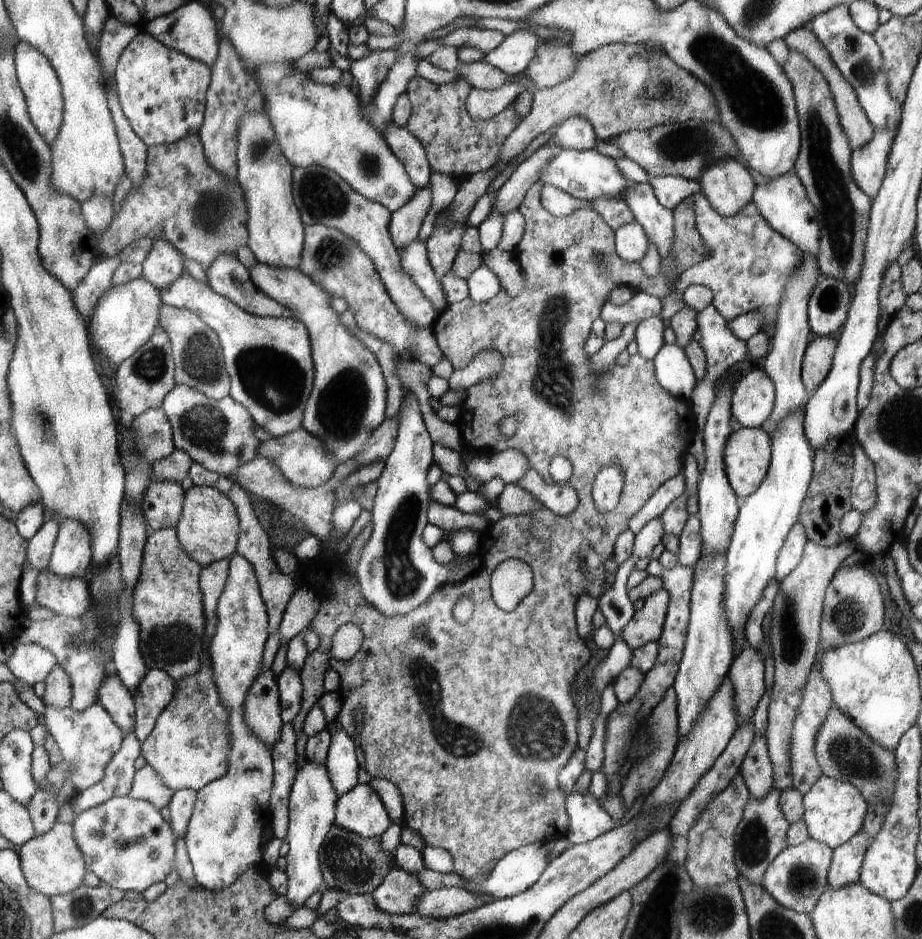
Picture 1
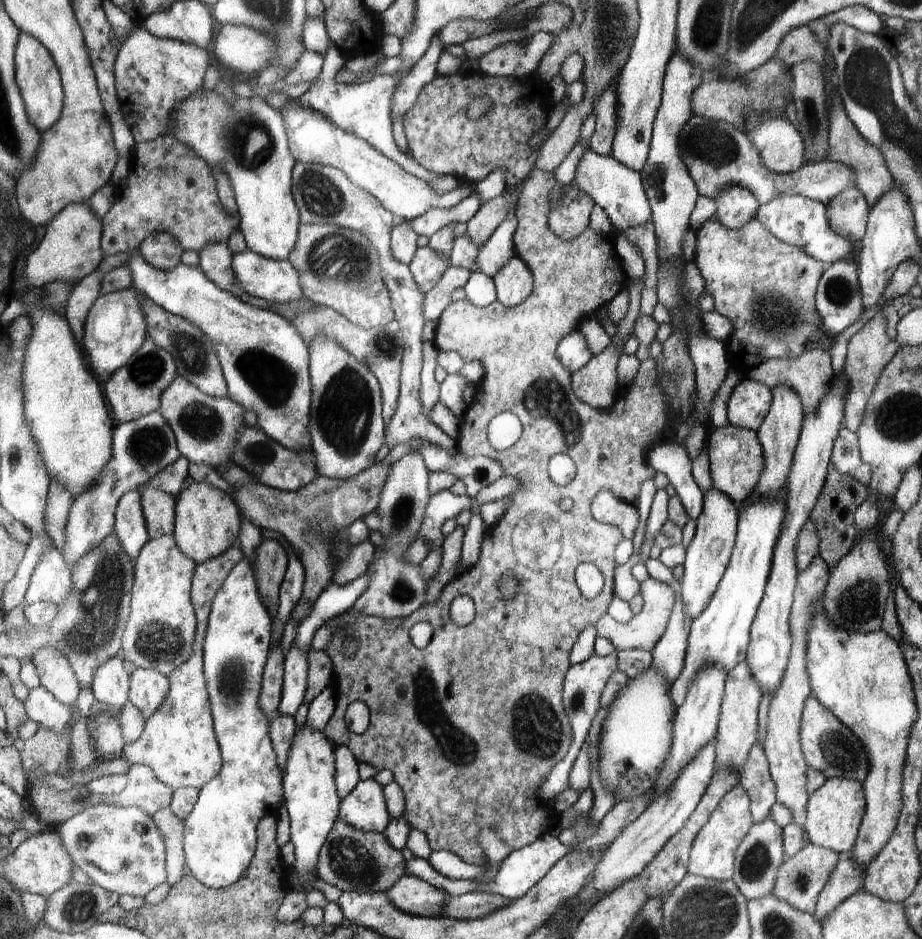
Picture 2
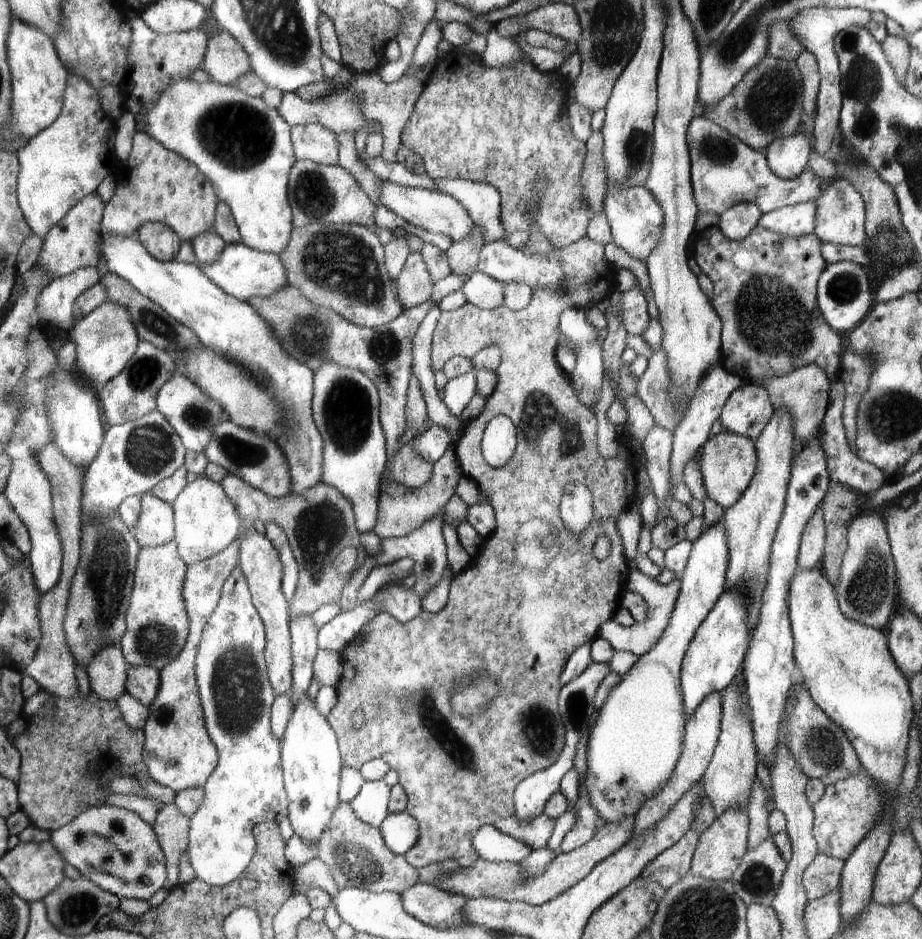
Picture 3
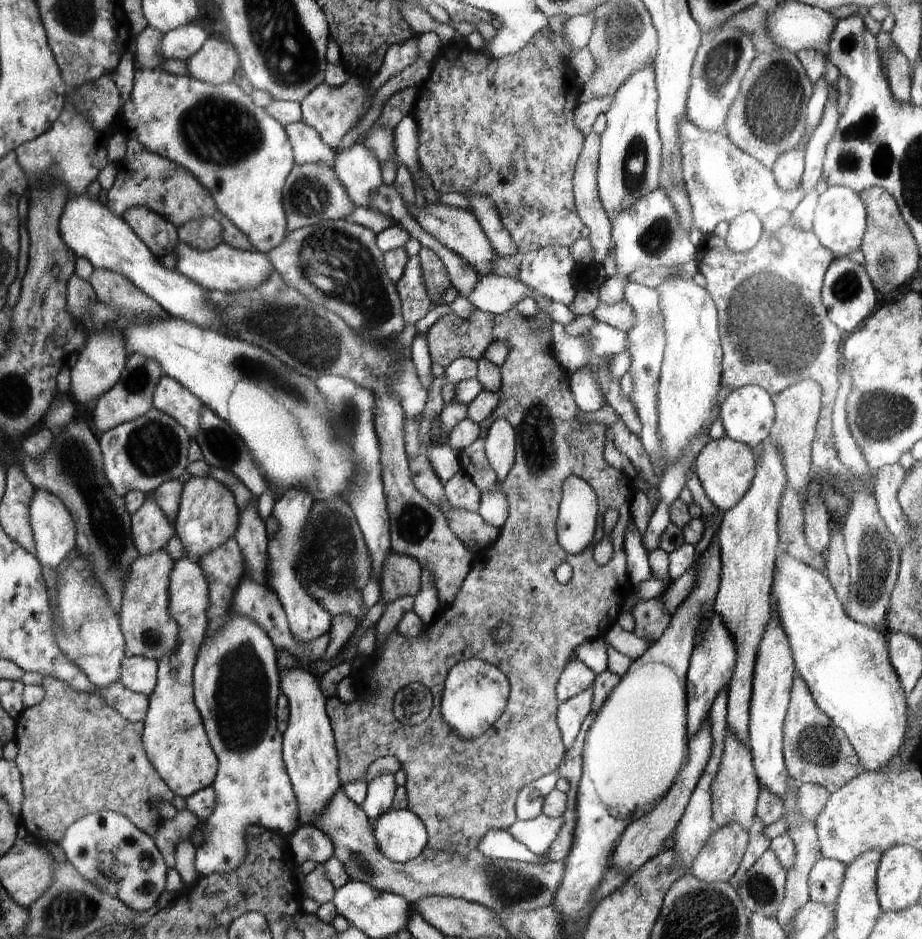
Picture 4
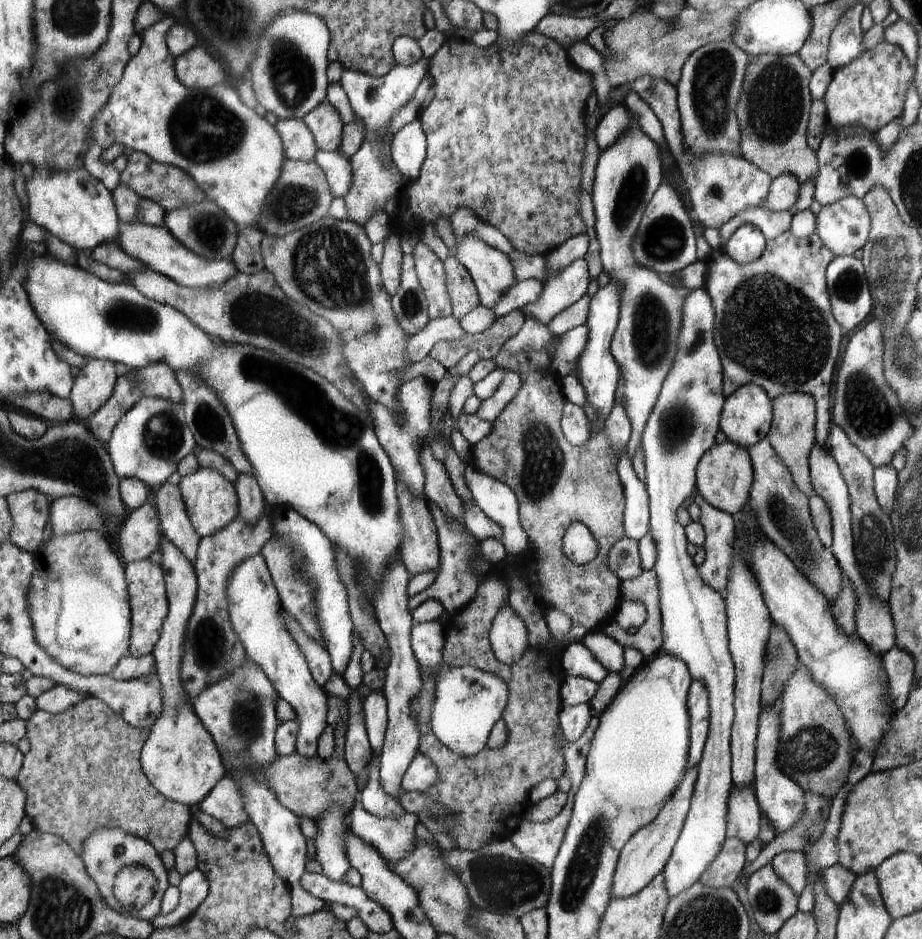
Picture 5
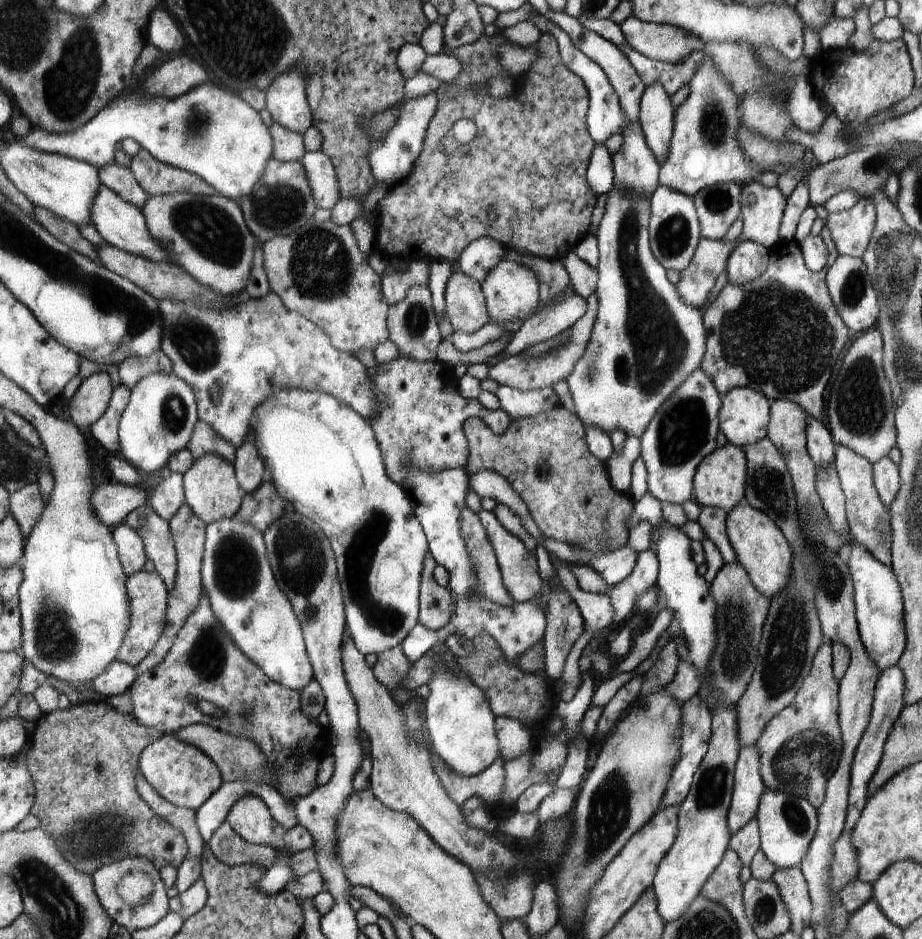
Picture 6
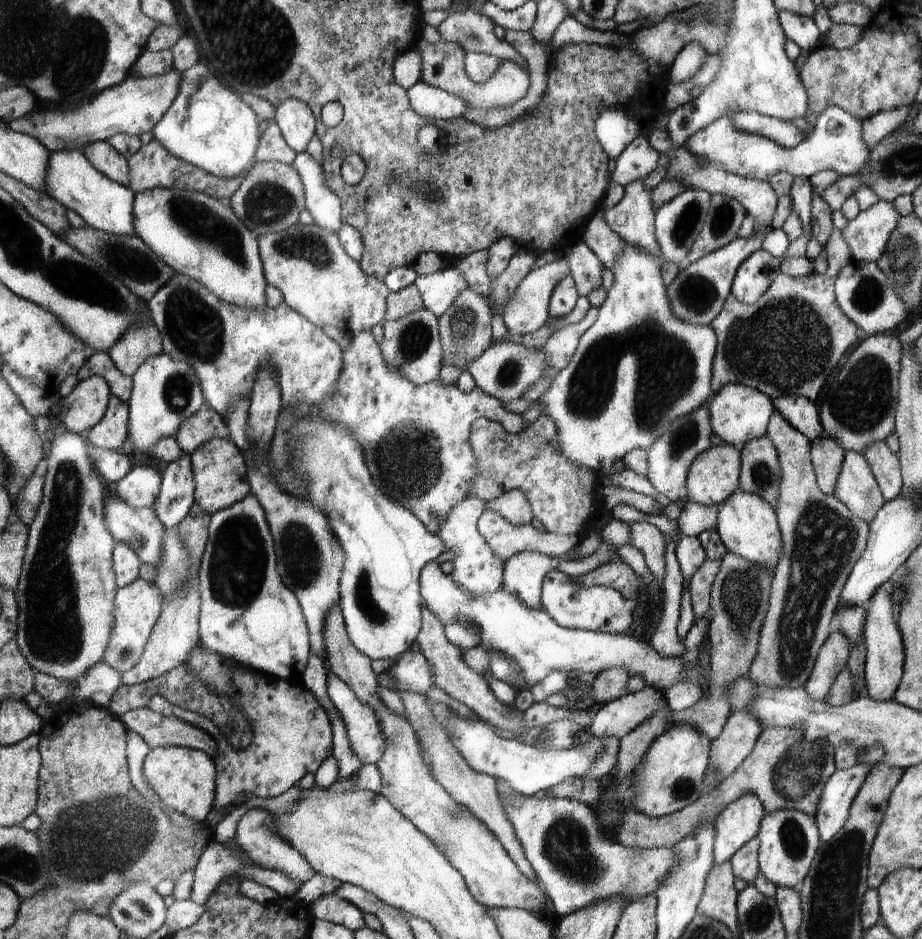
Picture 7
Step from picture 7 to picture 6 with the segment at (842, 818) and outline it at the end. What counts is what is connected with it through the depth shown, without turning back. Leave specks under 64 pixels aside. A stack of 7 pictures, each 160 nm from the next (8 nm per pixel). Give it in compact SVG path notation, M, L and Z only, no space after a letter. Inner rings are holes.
M896 664L887 671L881 672L875 684L875 699L873 700L873 709L871 717L858 743L855 755L852 761L850 782L847 796L847 819L845 820L845 830L851 831L856 821L861 817L862 809L867 801L868 783L872 780L872 776L878 768L881 756L883 755L883 746L890 734L893 724L897 722L897 718L901 710L905 706L904 702L904 675L900 667Z

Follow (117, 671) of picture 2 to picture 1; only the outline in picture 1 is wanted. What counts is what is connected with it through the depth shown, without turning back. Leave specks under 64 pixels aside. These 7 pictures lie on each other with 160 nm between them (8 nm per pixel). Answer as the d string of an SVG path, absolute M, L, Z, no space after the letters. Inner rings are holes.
M111 669L107 672L106 678L99 688L97 701L107 710L124 735L133 730L135 725L133 695L121 678Z

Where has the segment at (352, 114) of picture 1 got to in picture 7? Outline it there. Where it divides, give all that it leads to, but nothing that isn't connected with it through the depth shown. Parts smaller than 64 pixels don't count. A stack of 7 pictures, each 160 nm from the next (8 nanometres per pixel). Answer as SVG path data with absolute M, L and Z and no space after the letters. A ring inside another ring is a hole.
M272 121L260 139L259 148L255 152L255 160L258 162L276 161L291 165L295 162L297 154L295 149L287 143L279 125ZM558 256L554 261L541 266L539 269L532 269L518 286L518 289L515 290L505 307L502 317L508 331L516 335L531 335L539 328L546 326L550 319L551 296L560 282L567 277L571 278L571 270L569 269L569 262L564 256Z

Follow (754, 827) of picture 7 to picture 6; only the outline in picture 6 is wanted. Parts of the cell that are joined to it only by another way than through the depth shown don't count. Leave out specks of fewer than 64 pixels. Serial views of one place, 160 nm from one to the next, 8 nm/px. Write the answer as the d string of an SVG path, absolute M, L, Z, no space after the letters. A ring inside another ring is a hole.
M739 747L738 762L735 764L734 794L727 814L727 827L731 836L743 830L758 816L759 804L766 785L760 776L759 753L752 747Z

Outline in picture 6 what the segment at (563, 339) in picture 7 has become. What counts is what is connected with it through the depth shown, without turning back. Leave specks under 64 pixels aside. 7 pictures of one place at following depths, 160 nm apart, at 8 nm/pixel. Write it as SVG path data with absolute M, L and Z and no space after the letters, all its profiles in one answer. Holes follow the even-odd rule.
M596 292L587 298L587 309L584 316L569 328L567 343L560 345L555 351L548 351L531 359L527 359L526 355L520 353L508 357L506 360L497 361L488 369L489 378L496 380L500 385L506 385L519 391L552 388L555 382L565 380L573 371L576 361L584 354L584 349L592 338L598 309L599 298Z

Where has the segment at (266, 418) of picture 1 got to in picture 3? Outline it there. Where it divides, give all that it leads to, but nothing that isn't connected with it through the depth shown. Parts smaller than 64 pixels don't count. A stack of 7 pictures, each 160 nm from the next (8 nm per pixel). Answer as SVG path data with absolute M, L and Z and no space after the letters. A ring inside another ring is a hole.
M104 233L99 236L98 249L100 252L100 266L106 270L124 277L135 286L143 295L156 304L159 304L170 316L180 324L192 329L202 345L213 348L228 359L238 361L244 365L249 373L261 384L272 389L277 397L289 410L289 423L293 428L291 436L281 443L283 453L288 460L288 469L291 476L291 494L304 496L312 488L318 487L323 480L323 437L315 425L314 419L314 372L308 365L291 357L274 335L271 325L252 308L247 301L238 300L235 296L224 292L219 285L214 284L203 272L198 264L173 261L159 261L153 257L136 234L126 236L120 233Z

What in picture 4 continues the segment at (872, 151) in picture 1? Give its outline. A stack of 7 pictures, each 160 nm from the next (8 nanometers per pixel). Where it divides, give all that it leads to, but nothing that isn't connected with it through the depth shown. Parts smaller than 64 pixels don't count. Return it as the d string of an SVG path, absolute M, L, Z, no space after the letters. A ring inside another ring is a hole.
M684 119L679 139L682 141L683 179L694 209L694 228L703 235L712 233L718 222L730 222L733 215L744 211L755 212L762 219L777 208L792 212L804 198L801 186L795 191L781 189L771 169L744 152L725 133L704 130Z

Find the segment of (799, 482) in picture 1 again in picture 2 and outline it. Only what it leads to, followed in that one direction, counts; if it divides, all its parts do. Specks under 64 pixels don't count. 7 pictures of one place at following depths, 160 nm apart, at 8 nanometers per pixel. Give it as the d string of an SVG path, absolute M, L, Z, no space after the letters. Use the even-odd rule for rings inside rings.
M785 500L772 503L755 501L739 516L730 562L709 606L702 615L692 621L681 673L670 684L671 699L676 708L682 706L693 679L701 669L718 666L730 672L747 658L751 624L763 600L763 592L766 590L767 580L774 566L775 546L783 530L784 519L786 519Z

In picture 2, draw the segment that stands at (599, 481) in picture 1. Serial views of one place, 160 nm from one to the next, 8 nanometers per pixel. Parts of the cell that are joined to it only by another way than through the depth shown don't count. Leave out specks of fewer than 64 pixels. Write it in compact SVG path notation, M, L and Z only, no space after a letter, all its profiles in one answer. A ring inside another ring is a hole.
M607 490L595 496L591 513L600 523L617 526L623 532L624 539L632 540L640 522L636 504L620 500Z

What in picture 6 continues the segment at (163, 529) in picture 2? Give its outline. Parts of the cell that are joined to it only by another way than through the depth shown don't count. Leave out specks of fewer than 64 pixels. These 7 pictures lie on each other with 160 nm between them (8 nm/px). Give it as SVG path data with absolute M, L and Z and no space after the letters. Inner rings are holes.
M125 522L116 526L115 543L118 545L119 559L123 561L123 571L130 575L144 570L147 553L144 552L142 537Z

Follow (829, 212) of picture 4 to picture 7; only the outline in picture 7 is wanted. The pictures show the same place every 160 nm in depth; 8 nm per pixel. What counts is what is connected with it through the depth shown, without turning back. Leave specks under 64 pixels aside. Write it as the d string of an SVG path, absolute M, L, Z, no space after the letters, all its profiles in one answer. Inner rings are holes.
M878 201L869 209L860 210L841 232L854 258L876 263L900 217L894 203L888 201Z

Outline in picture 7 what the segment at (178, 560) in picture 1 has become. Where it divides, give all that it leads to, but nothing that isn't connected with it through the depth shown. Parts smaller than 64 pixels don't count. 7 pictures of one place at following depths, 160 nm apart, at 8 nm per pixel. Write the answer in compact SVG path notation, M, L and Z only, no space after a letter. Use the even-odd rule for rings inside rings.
M138 578L128 587L117 588L114 607L114 628L107 644L103 662L118 672L130 671L143 658L143 652L150 642L152 631L163 612L164 598L154 583Z

